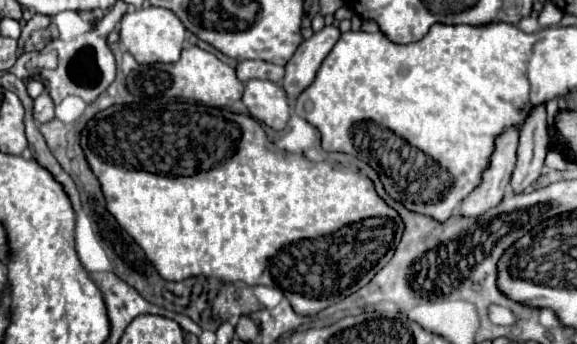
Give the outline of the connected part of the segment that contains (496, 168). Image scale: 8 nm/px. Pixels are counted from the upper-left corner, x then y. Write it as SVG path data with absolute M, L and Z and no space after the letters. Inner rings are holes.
M506 129L496 139L496 151L490 159L490 169L484 173L480 187L476 187L460 205L460 215L480 217L490 207L496 207L510 183L510 175L516 165L518 129Z

